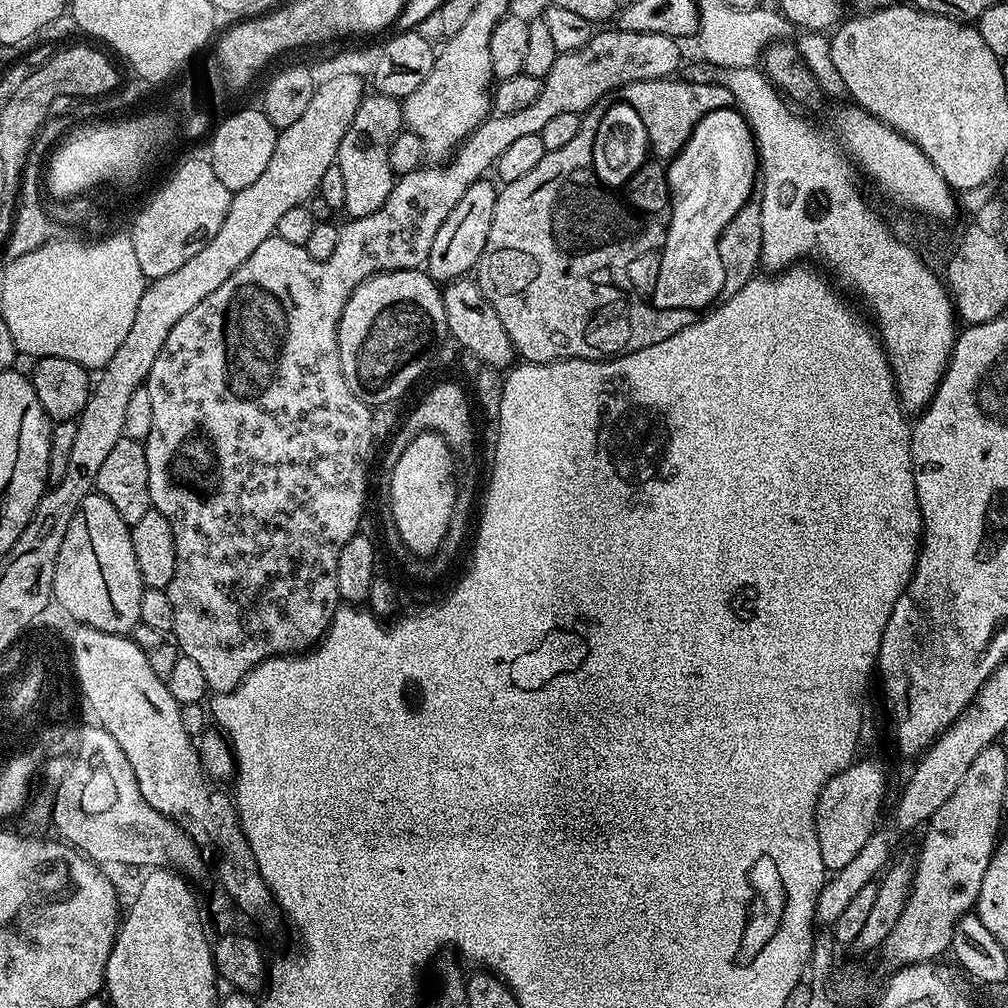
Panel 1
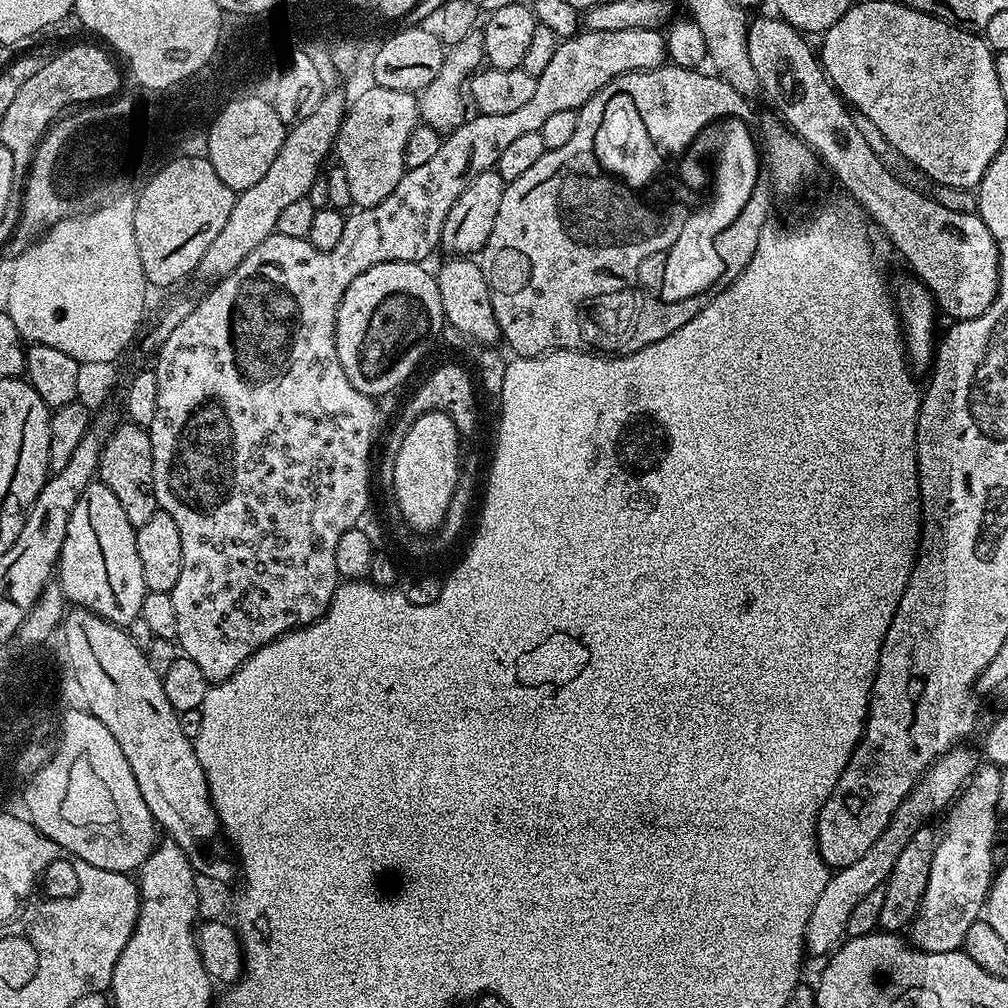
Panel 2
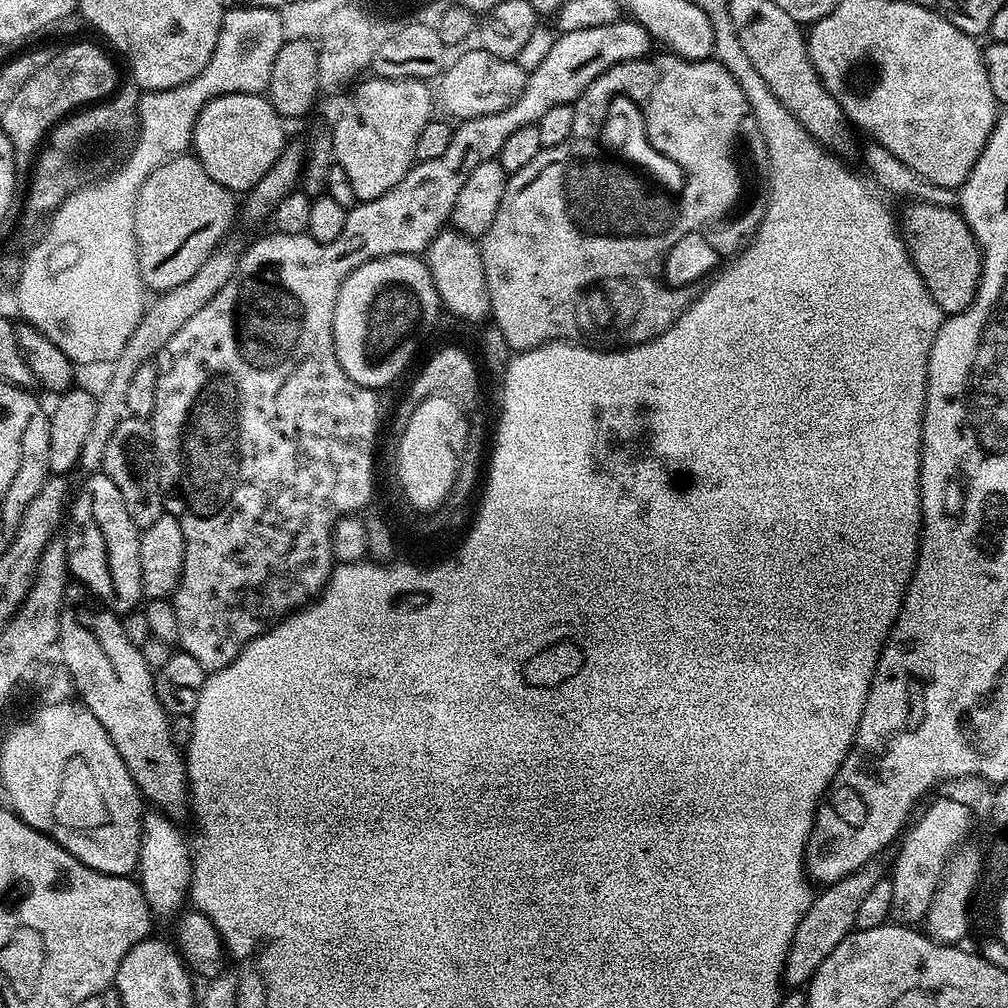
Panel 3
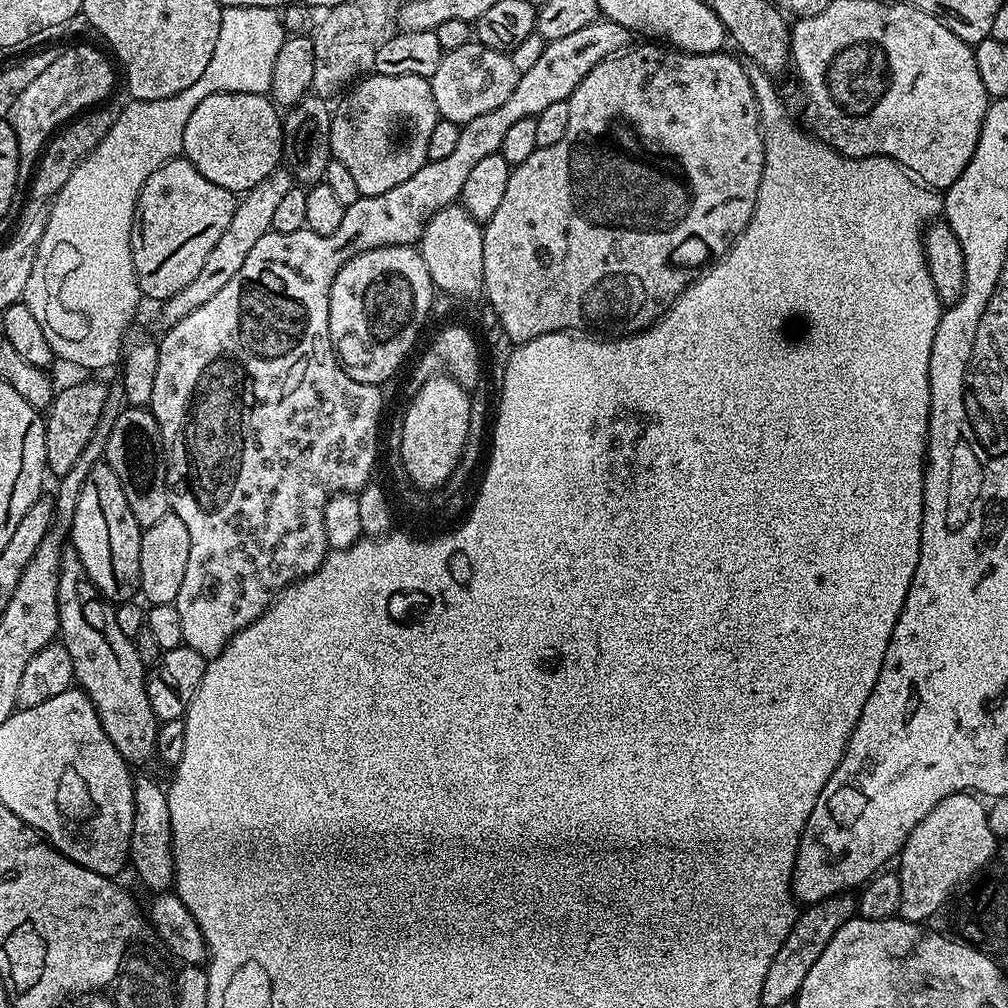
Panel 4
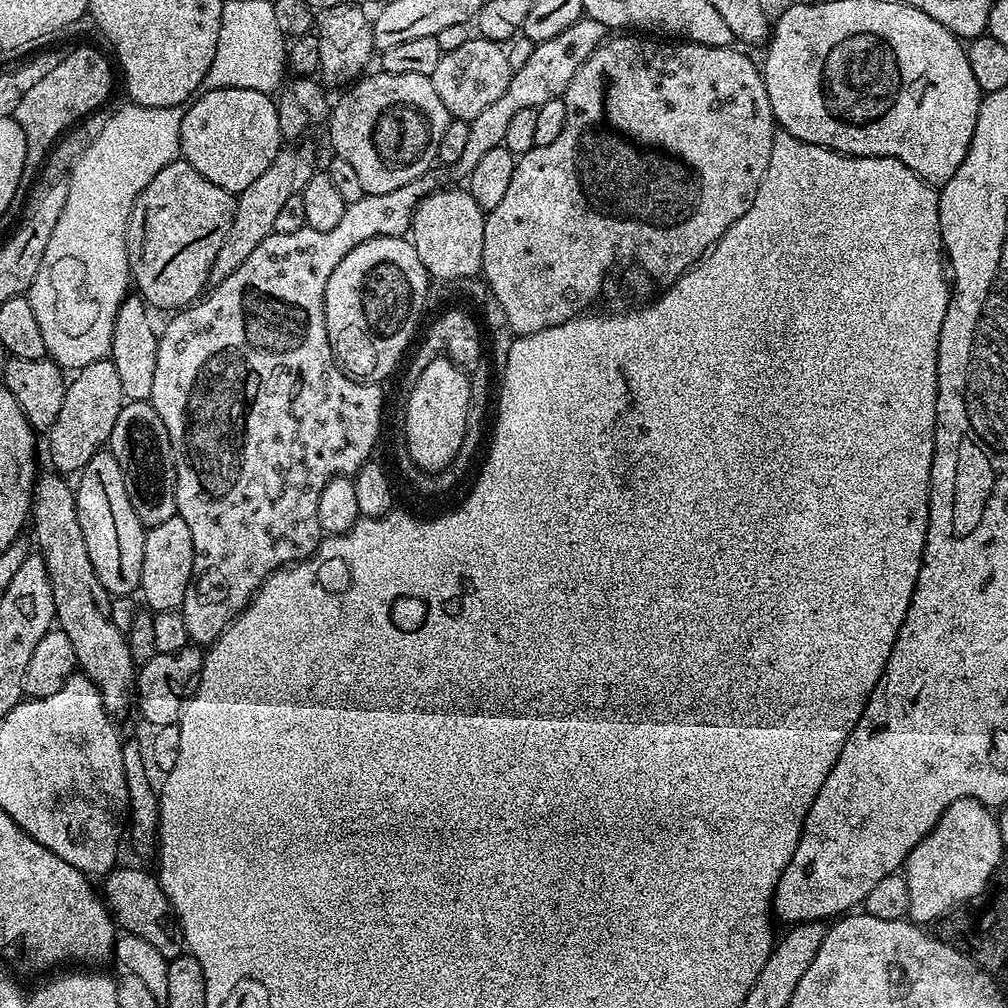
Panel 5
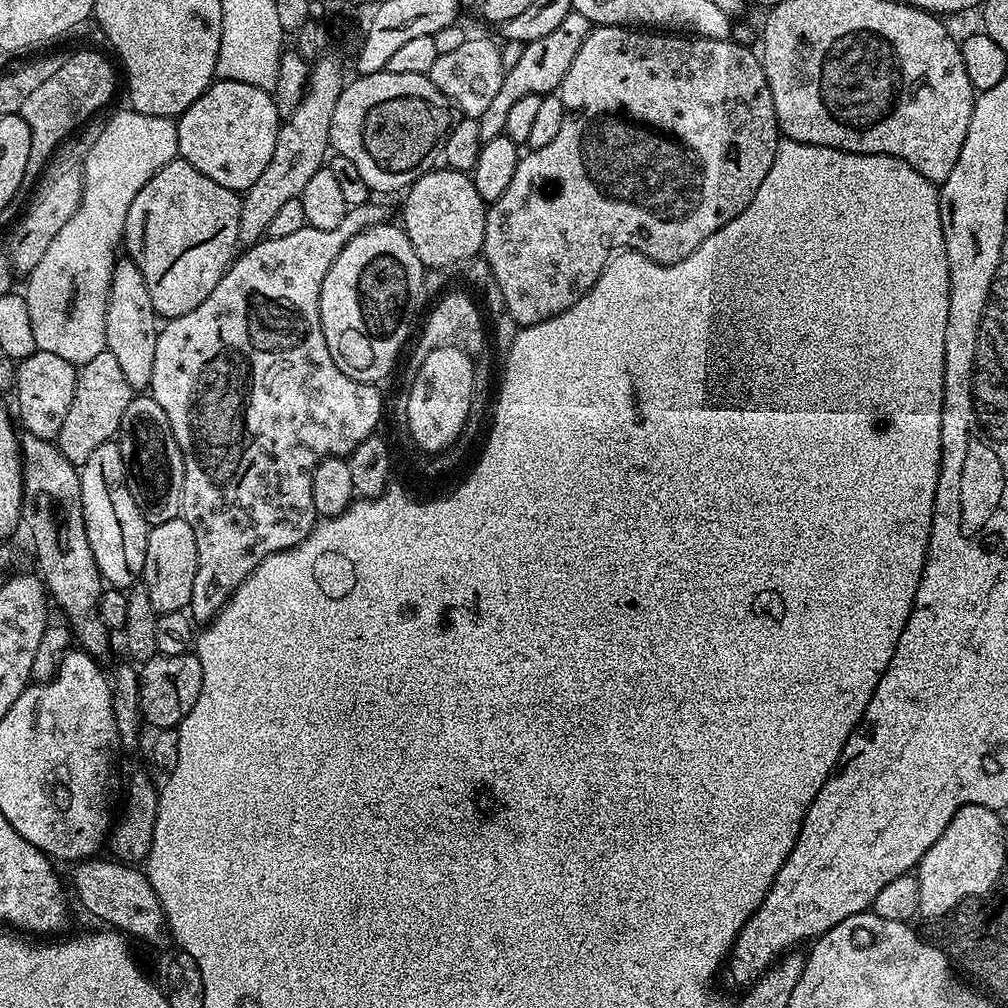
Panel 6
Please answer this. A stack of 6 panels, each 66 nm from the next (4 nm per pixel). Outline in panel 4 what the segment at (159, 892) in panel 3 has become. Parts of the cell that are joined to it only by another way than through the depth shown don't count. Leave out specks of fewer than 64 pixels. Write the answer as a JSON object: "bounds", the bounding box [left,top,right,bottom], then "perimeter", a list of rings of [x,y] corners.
{"bounds":[128,776,176,890],"perimeter":[[[148,776],[133,777],[134,819],[128,843],[129,861],[140,880],[152,890],[168,890],[173,887],[176,871],[173,866],[172,831],[170,830],[170,808],[167,791]]]}

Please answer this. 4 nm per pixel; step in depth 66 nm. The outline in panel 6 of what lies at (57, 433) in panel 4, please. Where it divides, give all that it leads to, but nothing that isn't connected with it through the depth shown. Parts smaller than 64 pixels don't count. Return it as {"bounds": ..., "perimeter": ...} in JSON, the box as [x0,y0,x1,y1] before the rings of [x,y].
{"bounds":[54,350,133,465],"perimeter":[[[105,350],[90,362],[79,365],[76,373],[76,389],[74,402],[70,402],[70,411],[62,422],[62,430],[58,430],[54,441],[61,454],[74,465],[82,465],[98,446],[117,439],[122,422],[122,414],[126,414],[126,406],[130,406],[133,398],[130,382],[126,382],[120,364],[114,354]]]}

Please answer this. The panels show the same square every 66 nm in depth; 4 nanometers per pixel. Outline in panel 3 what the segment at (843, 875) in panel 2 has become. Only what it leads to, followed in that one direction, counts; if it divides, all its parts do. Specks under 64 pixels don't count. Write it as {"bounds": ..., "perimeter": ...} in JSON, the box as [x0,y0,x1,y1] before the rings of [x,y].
{"bounds":[783,862,882,986],"perimeter":[[[873,862],[859,868],[853,876],[842,878],[838,882],[821,887],[813,895],[810,910],[802,914],[802,922],[798,922],[798,930],[794,930],[794,938],[790,942],[790,950],[786,954],[784,963],[783,983],[788,986],[804,986],[811,980],[812,975],[834,954],[834,946],[842,942],[842,938],[854,931],[858,910],[862,907],[862,902],[866,899],[866,894],[878,886],[882,878],[879,863]]]}

